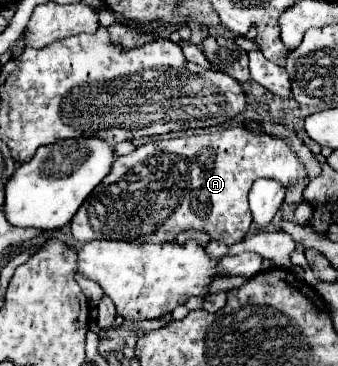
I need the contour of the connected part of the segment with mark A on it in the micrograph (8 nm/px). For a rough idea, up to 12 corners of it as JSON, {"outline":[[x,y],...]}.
{"outline":[[230,126],[116,158],[80,244],[230,246],[258,178],[306,180],[286,138]]}

